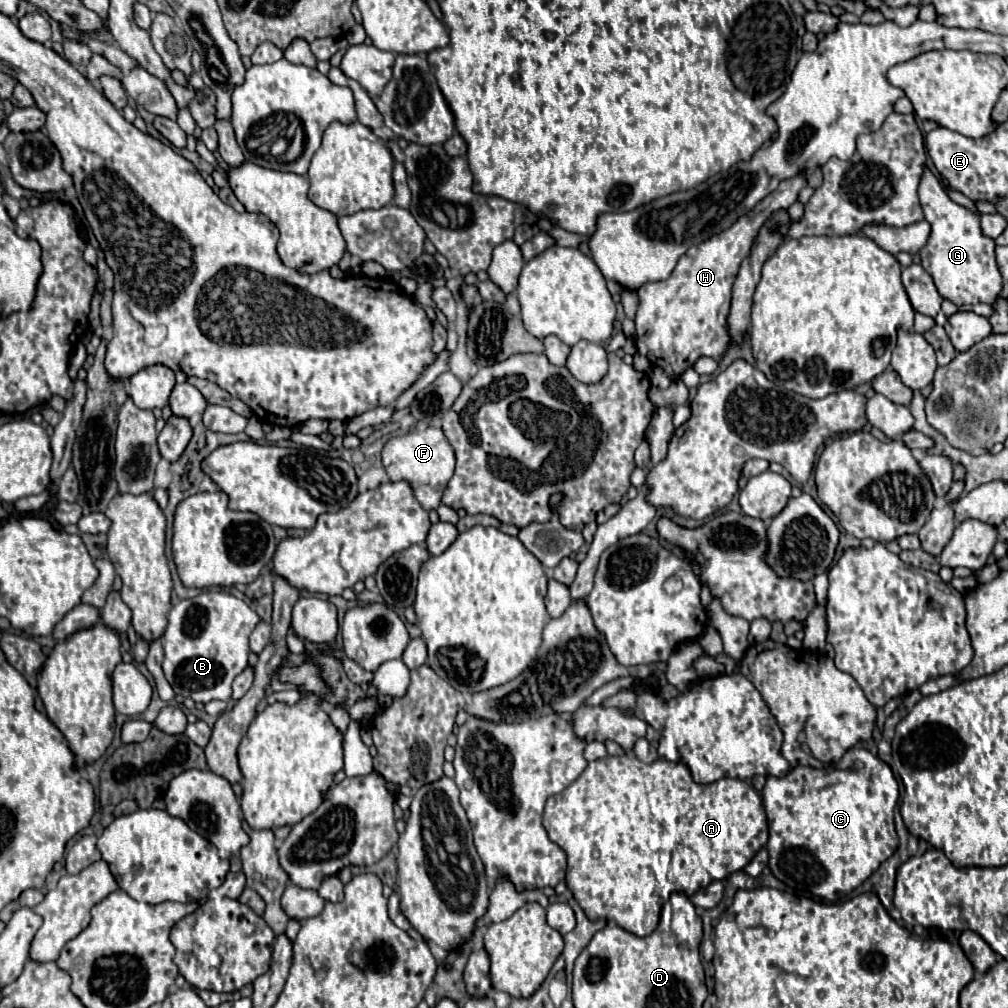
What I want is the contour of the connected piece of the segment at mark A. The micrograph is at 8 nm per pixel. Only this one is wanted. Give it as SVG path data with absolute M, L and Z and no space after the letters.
M623 754L623 756L607 756L601 760L593 760L587 764L587 768L583 770L583 774L569 784L561 794L551 796L545 804L545 816L543 816L543 824L547 828L549 838L559 844L569 860L567 866L567 886L573 892L575 900L579 902L579 906L585 910L589 920L599 920L599 918L611 918L615 920L621 928L625 928L627 932L635 934L635 936L649 936L659 922L659 912L663 904L670 898L674 892L681 892L687 896L693 896L697 890L709 886L709 882L715 880L725 880L727 876L731 876L737 870L743 870L749 864L749 858L753 858L753 854L757 854L757 850L761 850L761 846L767 844L767 818L763 812L763 804L761 804L761 796L757 794L757 790L743 782L743 780L733 780L733 778L721 778L713 784L697 784L691 778L689 768L683 762L669 762L669 760L655 760L651 764L645 764L641 760L637 760L631 754Z

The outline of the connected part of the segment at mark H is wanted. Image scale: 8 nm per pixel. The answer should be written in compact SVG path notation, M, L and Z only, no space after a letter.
M803 174L781 182L773 194L761 200L755 210L741 216L731 228L697 246L691 246L689 252L679 258L673 274L667 280L647 282L637 290L639 306L635 316L635 344L639 354L647 356L651 364L661 366L673 382L679 380L685 370L693 368L695 362L703 356L717 362L723 360L733 340L729 334L727 318L731 308L731 288L739 264L749 254L753 240L763 226L763 220L767 220L769 214L779 208L789 208L805 184L807 182Z

